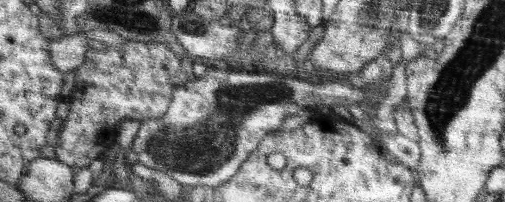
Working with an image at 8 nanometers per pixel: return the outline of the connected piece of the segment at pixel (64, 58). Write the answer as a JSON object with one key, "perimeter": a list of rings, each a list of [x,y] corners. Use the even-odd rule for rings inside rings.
{"perimeter":[[[76,34],[52,41],[51,65],[64,76],[84,64],[89,41],[84,34]]]}

